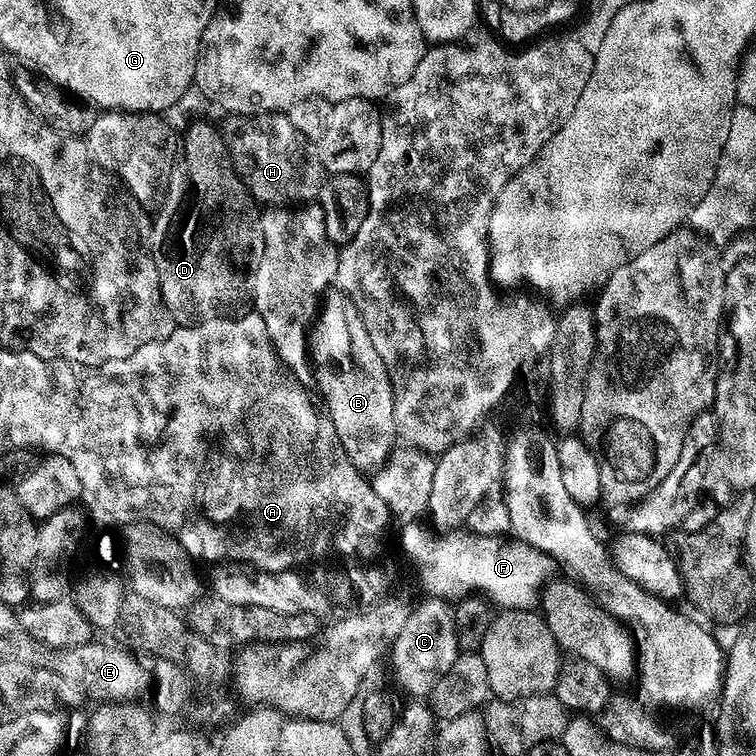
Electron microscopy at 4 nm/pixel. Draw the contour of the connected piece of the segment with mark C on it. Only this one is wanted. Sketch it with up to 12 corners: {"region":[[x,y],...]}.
{"region":[[447,601],[416,604],[389,643],[395,682],[427,697],[460,655]]}

